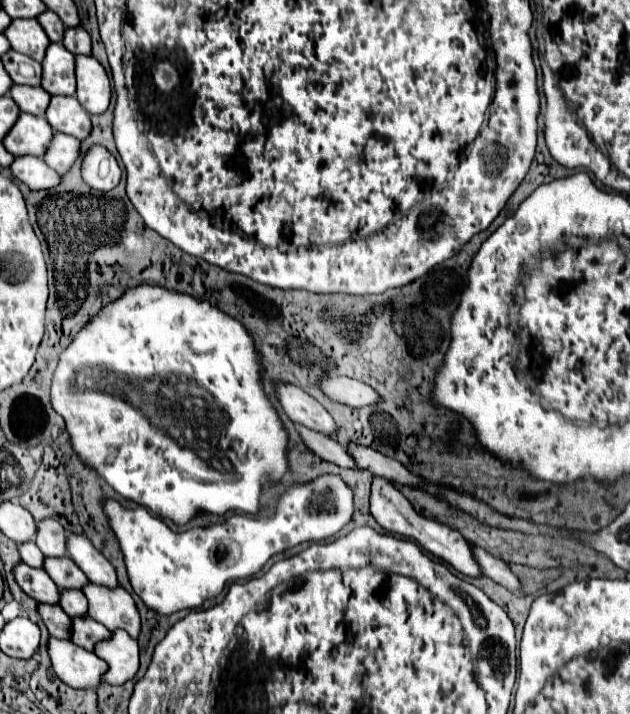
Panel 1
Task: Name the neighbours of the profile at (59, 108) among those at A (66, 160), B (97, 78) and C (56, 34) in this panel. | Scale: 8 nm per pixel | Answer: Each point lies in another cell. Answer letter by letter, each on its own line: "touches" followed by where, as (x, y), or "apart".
A: touches (68, 134)
B: touches (81, 105)
C: apart

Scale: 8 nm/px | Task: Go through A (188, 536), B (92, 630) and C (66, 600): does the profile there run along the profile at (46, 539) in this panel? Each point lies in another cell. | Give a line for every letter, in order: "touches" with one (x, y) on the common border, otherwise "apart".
A: apart
B: apart
C: apart

